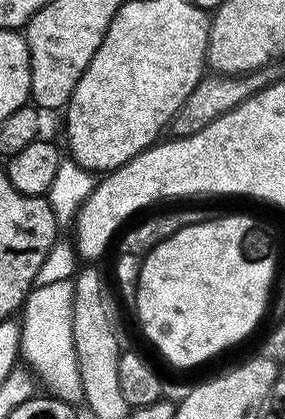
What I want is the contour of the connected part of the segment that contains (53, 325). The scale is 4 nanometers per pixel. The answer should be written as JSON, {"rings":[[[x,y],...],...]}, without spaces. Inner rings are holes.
{"rings":[[[36,294],[29,295],[22,309],[23,316],[18,351],[23,363],[35,373],[40,384],[42,382],[48,387],[45,389],[57,400],[83,401],[82,382],[78,374],[78,362],[71,336],[71,299],[44,301],[39,300]]]}

